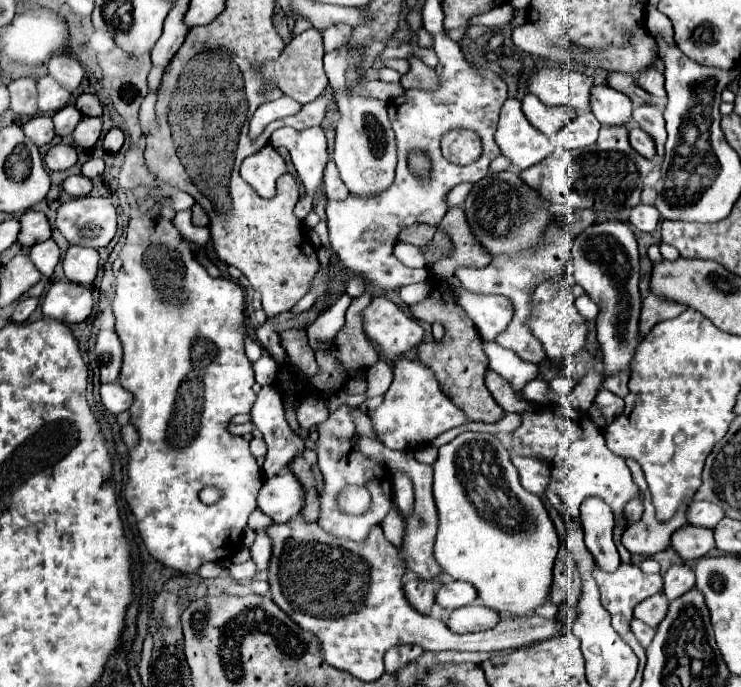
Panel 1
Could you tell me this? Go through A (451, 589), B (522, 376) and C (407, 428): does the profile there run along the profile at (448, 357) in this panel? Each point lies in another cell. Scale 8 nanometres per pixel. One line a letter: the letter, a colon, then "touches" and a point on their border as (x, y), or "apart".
A: apart
B: touches (486, 354)
C: touches (441, 388)

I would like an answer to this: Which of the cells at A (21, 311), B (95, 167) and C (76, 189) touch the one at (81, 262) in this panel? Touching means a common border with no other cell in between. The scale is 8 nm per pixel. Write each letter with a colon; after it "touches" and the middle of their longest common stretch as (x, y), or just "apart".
A: apart
B: apart
C: apart

